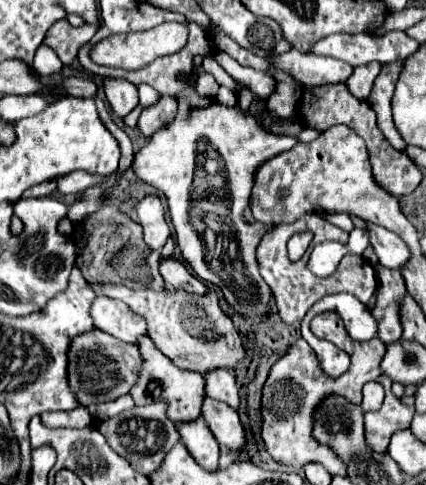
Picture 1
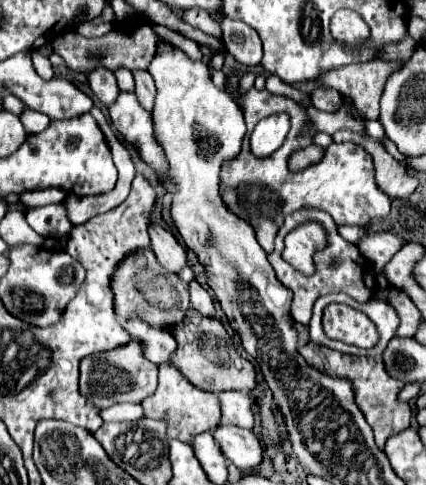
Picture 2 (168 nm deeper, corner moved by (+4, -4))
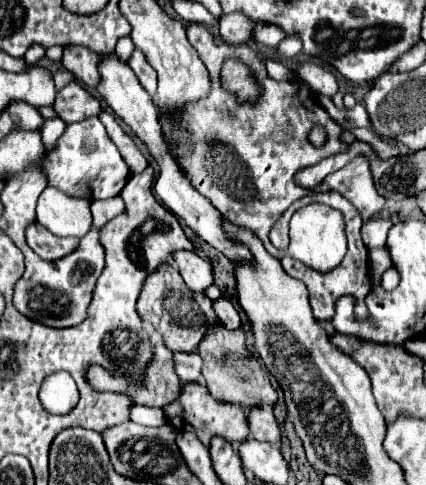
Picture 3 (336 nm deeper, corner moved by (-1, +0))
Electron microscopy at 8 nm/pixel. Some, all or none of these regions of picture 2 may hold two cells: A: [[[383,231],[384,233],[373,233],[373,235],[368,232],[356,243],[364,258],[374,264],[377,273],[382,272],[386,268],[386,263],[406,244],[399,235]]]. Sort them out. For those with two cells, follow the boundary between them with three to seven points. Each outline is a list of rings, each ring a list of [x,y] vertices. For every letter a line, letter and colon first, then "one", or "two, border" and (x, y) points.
A: one

